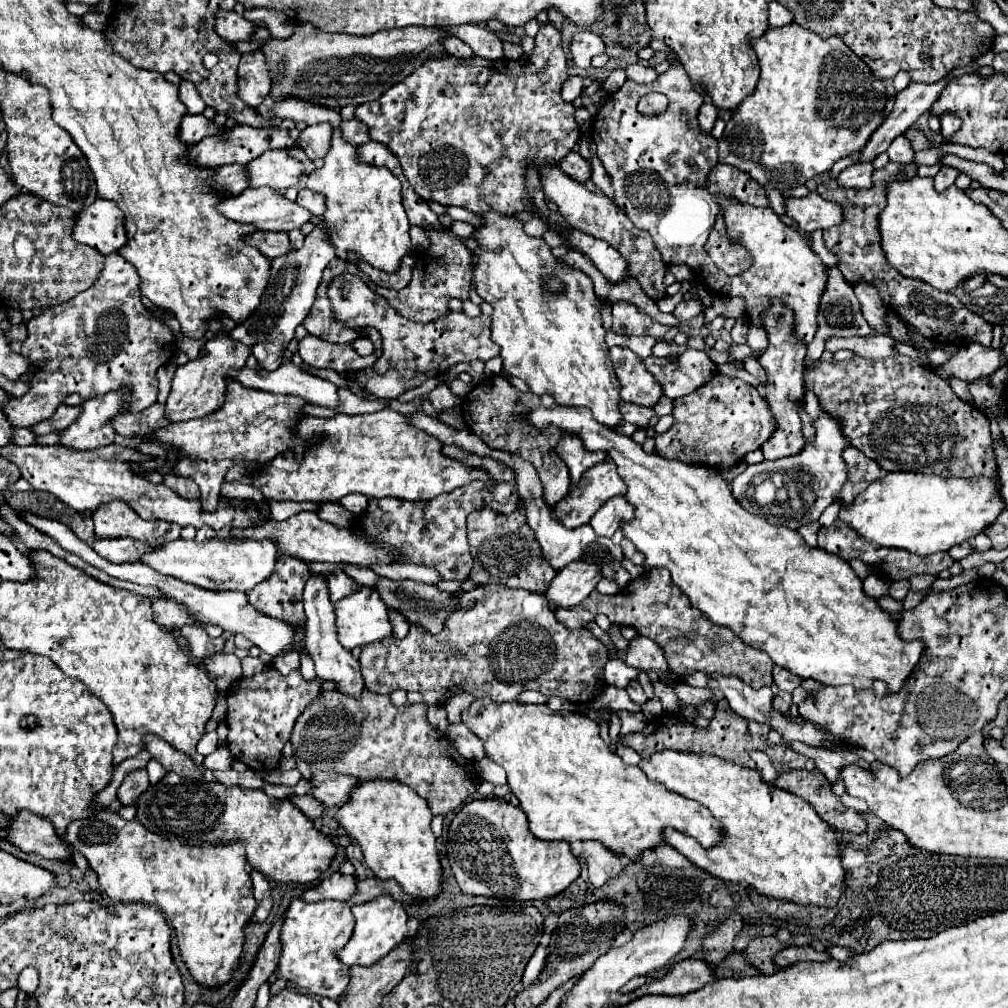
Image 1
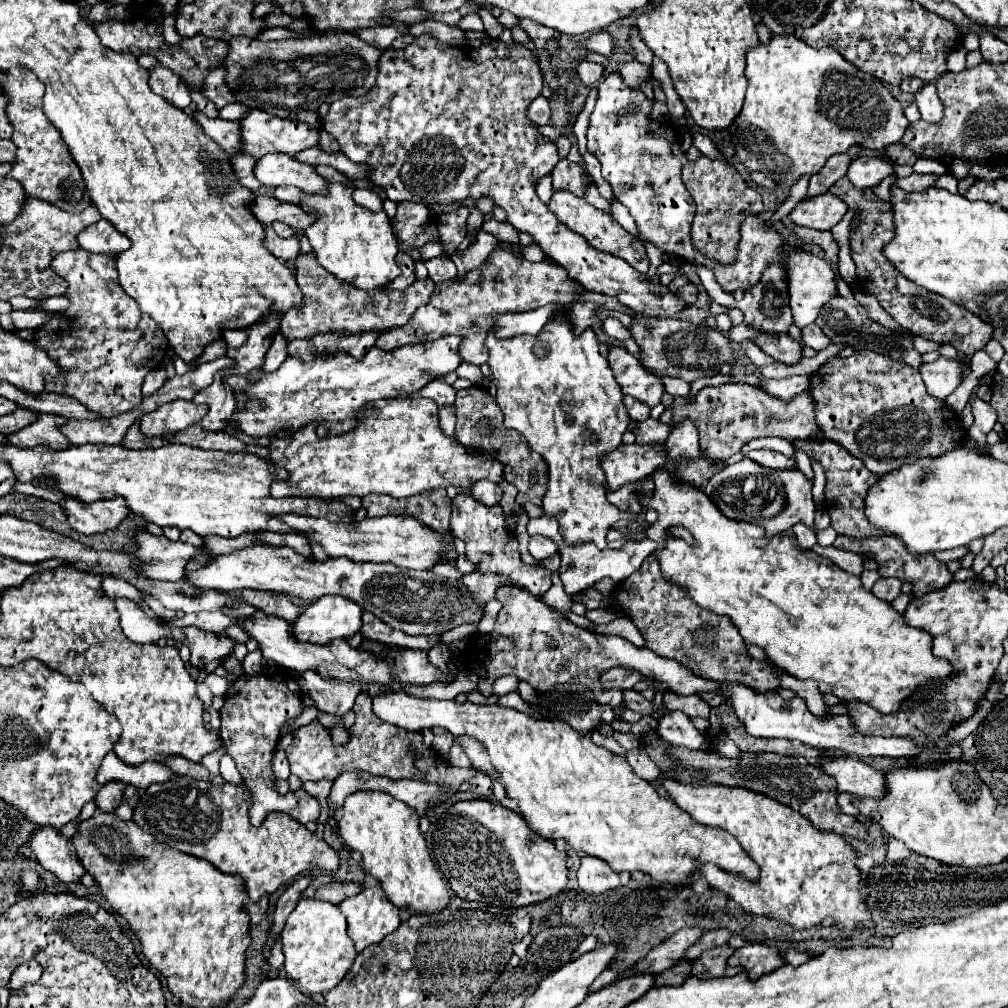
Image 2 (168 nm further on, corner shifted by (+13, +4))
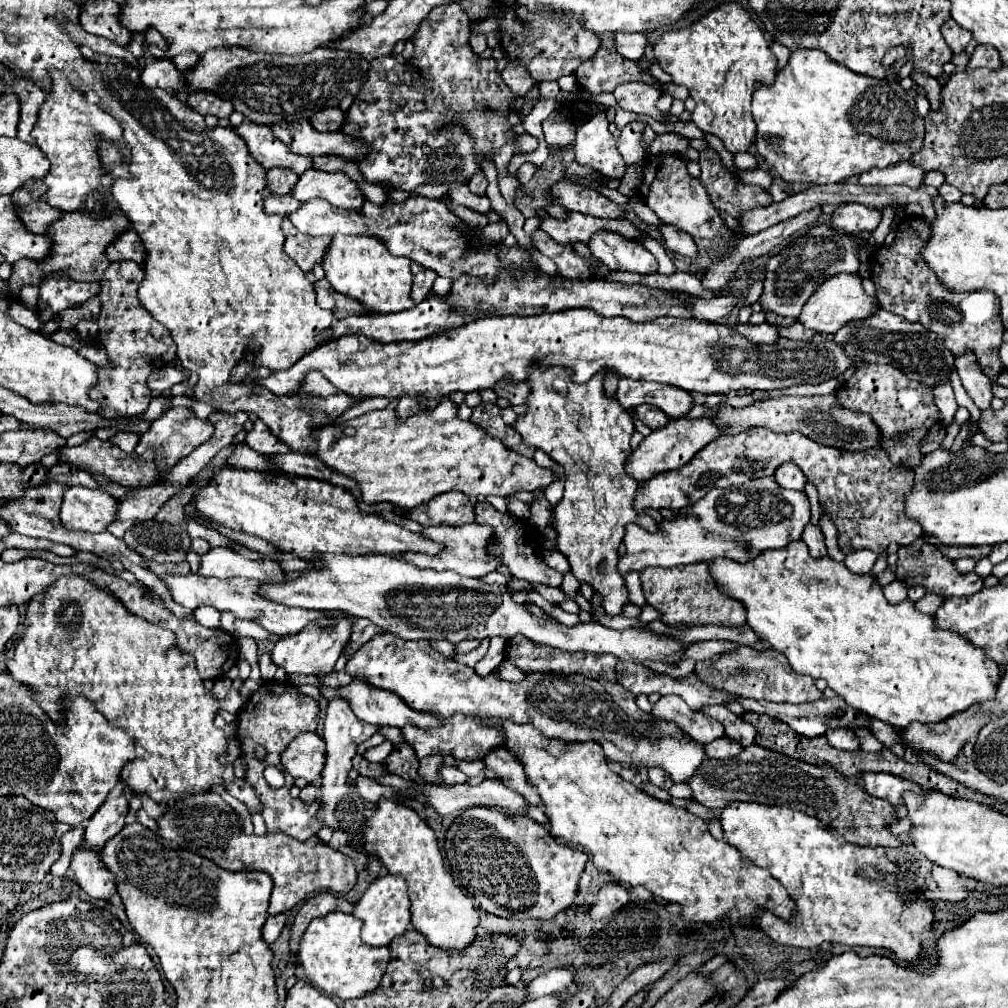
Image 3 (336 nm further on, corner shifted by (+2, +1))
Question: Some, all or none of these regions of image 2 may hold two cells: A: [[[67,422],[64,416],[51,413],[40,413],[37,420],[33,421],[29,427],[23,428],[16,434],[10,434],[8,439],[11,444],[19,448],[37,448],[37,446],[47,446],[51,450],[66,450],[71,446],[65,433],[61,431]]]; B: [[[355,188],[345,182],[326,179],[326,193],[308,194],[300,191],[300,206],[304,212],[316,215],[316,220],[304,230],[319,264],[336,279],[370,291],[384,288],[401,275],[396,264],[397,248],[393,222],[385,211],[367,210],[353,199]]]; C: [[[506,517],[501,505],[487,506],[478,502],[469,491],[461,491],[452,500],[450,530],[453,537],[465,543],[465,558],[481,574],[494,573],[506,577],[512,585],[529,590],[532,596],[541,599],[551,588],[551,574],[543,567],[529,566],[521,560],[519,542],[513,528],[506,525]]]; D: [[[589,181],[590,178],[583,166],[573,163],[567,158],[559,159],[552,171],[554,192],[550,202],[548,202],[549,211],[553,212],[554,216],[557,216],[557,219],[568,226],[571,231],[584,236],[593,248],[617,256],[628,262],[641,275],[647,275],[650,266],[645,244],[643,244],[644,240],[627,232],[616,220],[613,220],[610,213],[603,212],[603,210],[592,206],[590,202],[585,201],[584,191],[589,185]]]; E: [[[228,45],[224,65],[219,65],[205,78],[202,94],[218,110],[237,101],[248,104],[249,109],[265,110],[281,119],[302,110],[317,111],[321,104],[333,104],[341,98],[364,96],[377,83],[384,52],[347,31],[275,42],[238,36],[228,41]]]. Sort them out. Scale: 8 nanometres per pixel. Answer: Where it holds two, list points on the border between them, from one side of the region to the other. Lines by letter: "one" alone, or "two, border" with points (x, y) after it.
A: one
B: one
C: one
D: two, border (554, 191), (567, 188), (572, 193), (583, 197)
E: two, border (224, 65), (226, 70), (225, 79), (236, 100)

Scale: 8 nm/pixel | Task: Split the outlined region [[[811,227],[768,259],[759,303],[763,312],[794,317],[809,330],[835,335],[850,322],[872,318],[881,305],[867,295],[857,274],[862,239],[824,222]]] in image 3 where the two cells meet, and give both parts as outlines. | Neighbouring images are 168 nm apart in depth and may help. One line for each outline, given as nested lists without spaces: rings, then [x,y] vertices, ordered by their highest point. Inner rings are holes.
[[[817,222],[817,224],[812,224],[811,227],[804,235],[796,237],[792,243],[788,243],[768,259],[763,279],[763,293],[759,298],[763,312],[770,311],[780,316],[796,319],[800,316],[802,307],[805,307],[808,299],[811,299],[817,288],[824,284],[826,280],[839,274],[857,274],[860,265],[858,253],[860,253],[860,247],[863,244],[862,239],[856,237],[856,234],[840,231],[831,224],[828,225],[824,222]]]
[[[839,274],[826,280],[817,288],[815,294],[805,303],[805,307],[802,307],[797,321],[817,333],[835,335],[838,330],[848,326],[850,322],[872,318],[878,309],[881,309],[878,298],[867,295],[858,274]]]

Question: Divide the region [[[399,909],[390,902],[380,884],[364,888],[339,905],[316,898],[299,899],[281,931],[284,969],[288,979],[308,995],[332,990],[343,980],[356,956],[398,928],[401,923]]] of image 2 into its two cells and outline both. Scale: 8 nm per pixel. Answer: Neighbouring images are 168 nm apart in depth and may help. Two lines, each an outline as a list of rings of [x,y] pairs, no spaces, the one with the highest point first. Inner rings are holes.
[[[380,884],[373,888],[364,888],[356,896],[345,898],[338,908],[346,916],[347,935],[353,941],[357,955],[361,954],[367,946],[383,941],[385,936],[391,934],[401,923],[400,908],[390,902]]]
[[[316,898],[298,900],[281,931],[281,944],[288,979],[308,995],[322,994],[335,988],[358,956],[353,941],[347,935],[346,916],[338,905]]]

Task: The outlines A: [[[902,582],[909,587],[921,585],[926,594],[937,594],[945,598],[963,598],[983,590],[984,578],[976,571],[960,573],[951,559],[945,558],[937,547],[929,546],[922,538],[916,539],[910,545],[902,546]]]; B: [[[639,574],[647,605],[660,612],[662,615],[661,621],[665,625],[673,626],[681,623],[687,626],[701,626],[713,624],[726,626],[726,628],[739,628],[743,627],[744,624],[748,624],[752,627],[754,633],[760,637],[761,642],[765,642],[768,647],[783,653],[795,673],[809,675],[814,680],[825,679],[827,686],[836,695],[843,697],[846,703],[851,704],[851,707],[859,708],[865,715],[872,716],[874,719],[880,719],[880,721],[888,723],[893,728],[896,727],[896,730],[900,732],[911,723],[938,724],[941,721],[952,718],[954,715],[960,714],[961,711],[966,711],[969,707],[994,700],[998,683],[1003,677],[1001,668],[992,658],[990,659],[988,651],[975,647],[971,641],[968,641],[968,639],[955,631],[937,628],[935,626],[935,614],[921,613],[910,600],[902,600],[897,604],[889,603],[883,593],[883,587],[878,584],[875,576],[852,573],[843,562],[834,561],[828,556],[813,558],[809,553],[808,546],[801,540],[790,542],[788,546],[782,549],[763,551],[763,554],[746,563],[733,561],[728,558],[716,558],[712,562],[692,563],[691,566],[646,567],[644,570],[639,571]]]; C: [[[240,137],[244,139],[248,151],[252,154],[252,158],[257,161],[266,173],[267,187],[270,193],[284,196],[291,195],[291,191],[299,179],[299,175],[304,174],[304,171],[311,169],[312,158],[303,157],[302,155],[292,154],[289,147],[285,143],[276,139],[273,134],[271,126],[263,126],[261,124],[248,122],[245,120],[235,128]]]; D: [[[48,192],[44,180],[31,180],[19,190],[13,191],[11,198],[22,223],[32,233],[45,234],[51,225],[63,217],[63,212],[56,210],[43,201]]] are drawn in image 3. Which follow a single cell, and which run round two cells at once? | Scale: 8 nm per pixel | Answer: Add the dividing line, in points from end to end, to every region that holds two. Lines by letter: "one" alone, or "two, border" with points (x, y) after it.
A: one
B: two, border (709, 562), (709, 573), (716, 585), (743, 605), (747, 623)
C: two, border (267, 170), (273, 166), (278, 166), (289, 169), (298, 175)
D: one

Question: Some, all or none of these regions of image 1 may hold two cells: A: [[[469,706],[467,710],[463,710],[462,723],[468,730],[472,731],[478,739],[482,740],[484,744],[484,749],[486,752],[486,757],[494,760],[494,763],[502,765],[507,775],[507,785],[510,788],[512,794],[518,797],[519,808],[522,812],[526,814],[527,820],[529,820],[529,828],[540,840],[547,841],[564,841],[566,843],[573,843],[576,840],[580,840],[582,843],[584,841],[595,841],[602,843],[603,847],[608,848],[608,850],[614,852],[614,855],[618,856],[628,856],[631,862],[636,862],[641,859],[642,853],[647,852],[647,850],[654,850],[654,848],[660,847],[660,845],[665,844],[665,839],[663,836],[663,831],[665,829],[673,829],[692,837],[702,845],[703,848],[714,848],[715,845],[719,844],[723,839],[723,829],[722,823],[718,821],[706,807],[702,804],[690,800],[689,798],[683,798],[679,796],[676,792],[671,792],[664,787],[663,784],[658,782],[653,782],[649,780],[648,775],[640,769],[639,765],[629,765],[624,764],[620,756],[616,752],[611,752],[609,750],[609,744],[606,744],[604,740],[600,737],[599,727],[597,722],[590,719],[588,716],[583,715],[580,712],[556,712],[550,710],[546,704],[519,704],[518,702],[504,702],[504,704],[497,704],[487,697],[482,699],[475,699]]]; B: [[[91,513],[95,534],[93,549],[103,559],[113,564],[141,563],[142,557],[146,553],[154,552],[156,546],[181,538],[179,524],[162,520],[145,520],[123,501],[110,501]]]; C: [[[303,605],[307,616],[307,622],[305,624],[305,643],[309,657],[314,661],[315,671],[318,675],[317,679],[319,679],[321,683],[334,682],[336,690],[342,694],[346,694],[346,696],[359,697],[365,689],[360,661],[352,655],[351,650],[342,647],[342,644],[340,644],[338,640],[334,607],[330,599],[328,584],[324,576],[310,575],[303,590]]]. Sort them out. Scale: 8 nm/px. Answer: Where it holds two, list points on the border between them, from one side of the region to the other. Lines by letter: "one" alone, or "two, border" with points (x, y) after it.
A: one
B: two, border (95, 537), (130, 537), (146, 541), (155, 546)
C: one

